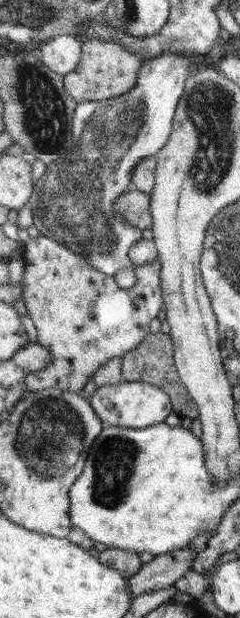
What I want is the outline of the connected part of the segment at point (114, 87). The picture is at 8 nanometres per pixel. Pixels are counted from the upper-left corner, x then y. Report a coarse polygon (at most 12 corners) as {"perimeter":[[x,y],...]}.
{"perimeter":[[82,40],[64,76],[78,104],[124,95],[143,60],[120,44]]}

